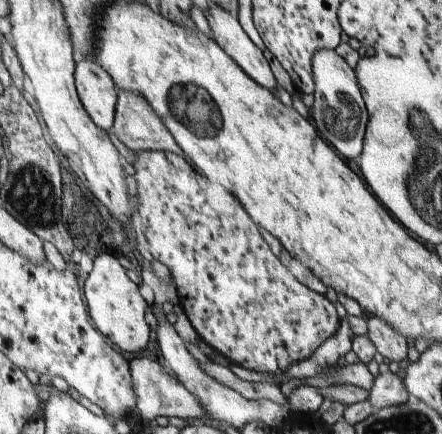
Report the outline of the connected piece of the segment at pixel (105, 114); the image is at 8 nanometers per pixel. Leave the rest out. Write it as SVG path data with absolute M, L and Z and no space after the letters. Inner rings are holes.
M87 57L78 63L75 72L79 97L91 121L101 129L113 128L117 115L118 90L110 74L94 58Z

